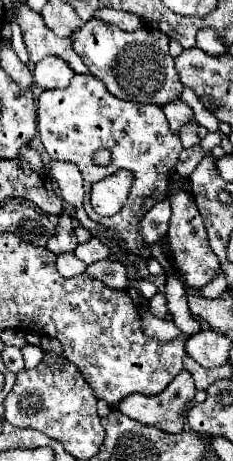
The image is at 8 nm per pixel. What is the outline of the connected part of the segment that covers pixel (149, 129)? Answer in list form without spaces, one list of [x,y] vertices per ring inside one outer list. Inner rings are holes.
[[[73,76],[71,84],[63,90],[45,90],[37,100],[37,126],[41,134],[41,142],[51,156],[51,160],[63,160],[73,162],[79,166],[83,178],[85,178],[85,200],[83,208],[87,216],[103,226],[105,230],[113,232],[107,236],[107,242],[111,248],[123,256],[135,254],[143,258],[143,250],[149,246],[141,234],[139,224],[141,218],[161,200],[167,198],[169,180],[175,174],[177,158],[183,150],[181,140],[175,132],[171,132],[167,118],[163,110],[155,104],[135,104],[135,102],[123,102],[107,92],[105,84],[99,82],[95,76]],[[107,148],[111,152],[111,166],[95,166],[93,164],[93,152]],[[119,170],[129,170],[133,174],[133,184],[129,190],[129,198],[121,212],[117,212],[111,218],[103,218],[95,214],[89,192],[91,184],[97,180],[103,180],[105,176],[117,174]]]

